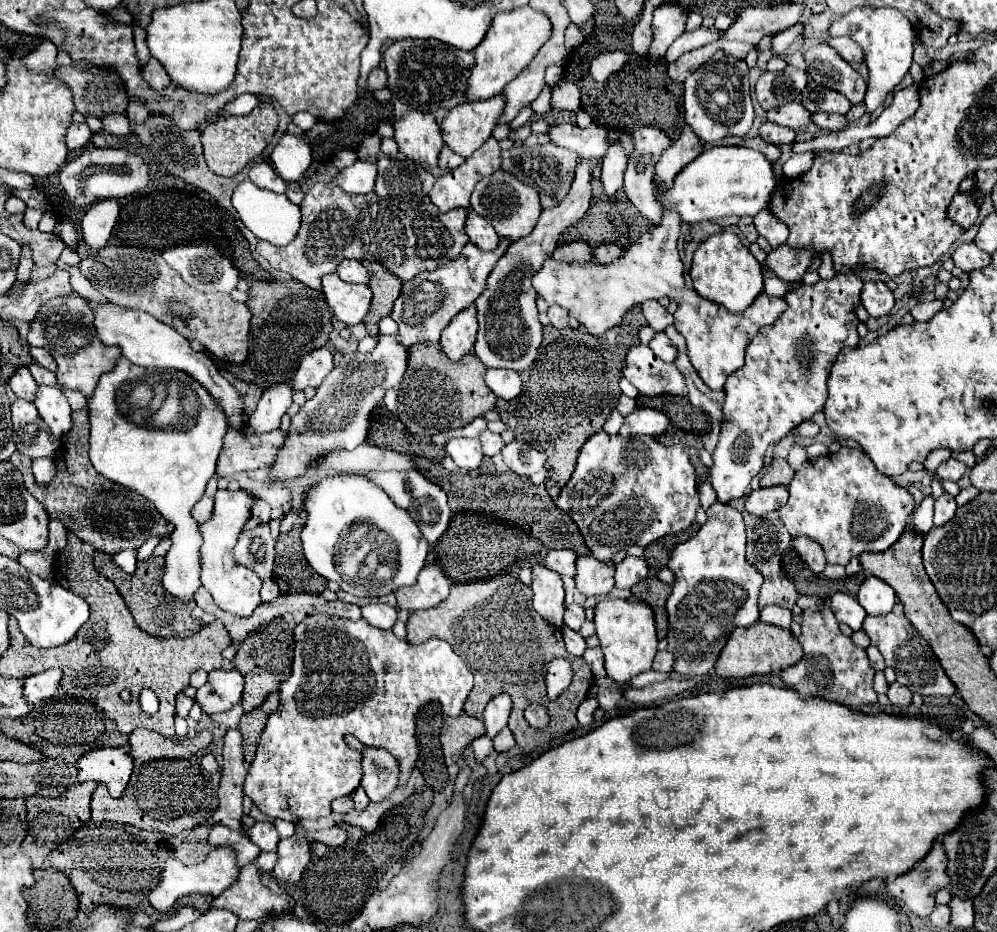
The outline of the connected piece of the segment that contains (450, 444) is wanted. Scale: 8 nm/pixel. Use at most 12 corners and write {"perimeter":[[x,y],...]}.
{"perimeter":[[450,438],[446,454],[458,468],[482,462],[478,438]]}

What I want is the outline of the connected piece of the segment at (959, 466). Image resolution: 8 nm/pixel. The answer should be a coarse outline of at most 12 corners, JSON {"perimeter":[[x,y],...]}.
{"perimeter":[[954,458],[942,462],[936,474],[958,482],[966,466]]}

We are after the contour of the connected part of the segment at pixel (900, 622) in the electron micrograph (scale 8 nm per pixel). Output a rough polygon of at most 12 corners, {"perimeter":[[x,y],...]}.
{"perimeter":[[898,602],[864,632],[896,680],[948,680]]}

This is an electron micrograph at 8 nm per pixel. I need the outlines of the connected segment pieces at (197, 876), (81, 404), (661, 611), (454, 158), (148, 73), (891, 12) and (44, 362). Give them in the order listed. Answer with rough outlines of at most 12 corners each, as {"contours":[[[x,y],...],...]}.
{"contours":[[[224,844],[200,864],[168,860],[148,895],[164,914],[183,894],[218,898],[240,878],[238,852]],[[64,390],[72,410],[88,406],[80,392]],[[646,578],[632,596],[652,606],[658,638],[666,638],[666,600],[670,586]],[[450,148],[440,152],[440,168],[452,170],[464,162],[462,156],[450,152]],[[154,60],[142,70],[142,78],[154,92],[170,84],[166,70]],[[856,8],[836,22],[868,66],[868,112],[912,64],[914,28],[896,8]],[[30,346],[36,364],[56,370],[56,362],[44,348]]]}

